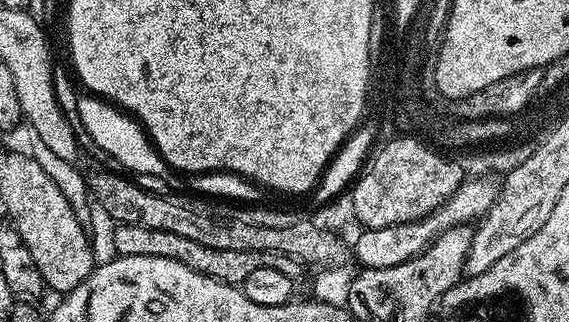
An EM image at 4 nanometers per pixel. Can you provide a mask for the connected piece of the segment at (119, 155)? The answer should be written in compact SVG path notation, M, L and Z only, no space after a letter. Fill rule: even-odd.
M84 94L78 99L80 120L83 124L83 133L106 154L112 156L124 169L133 175L151 174L168 179L171 191L177 192L182 182L179 175L174 174L168 162L158 153L151 138L144 131L139 121L126 113L123 109L99 95Z

